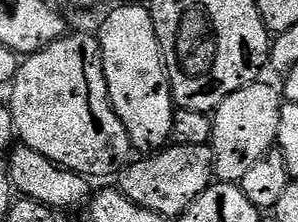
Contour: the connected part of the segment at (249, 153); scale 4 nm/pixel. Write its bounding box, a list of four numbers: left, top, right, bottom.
[211,83,281,183]

